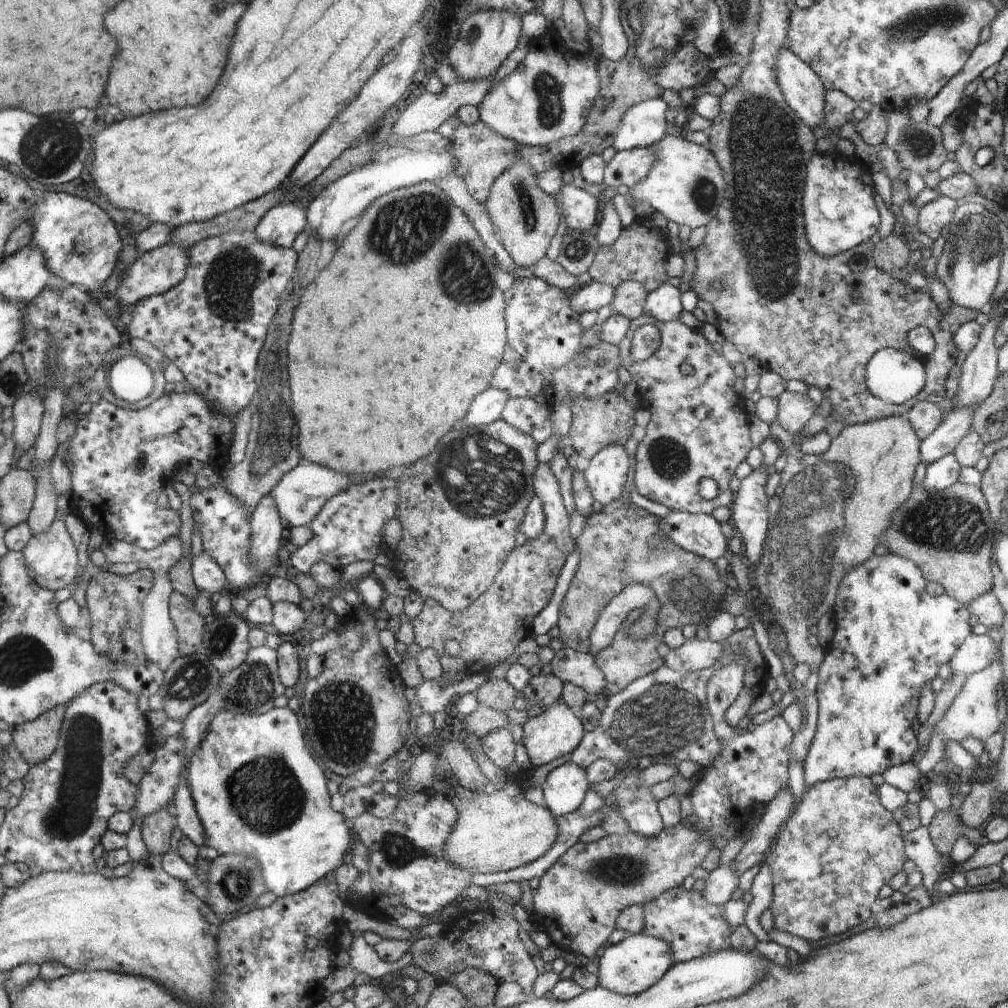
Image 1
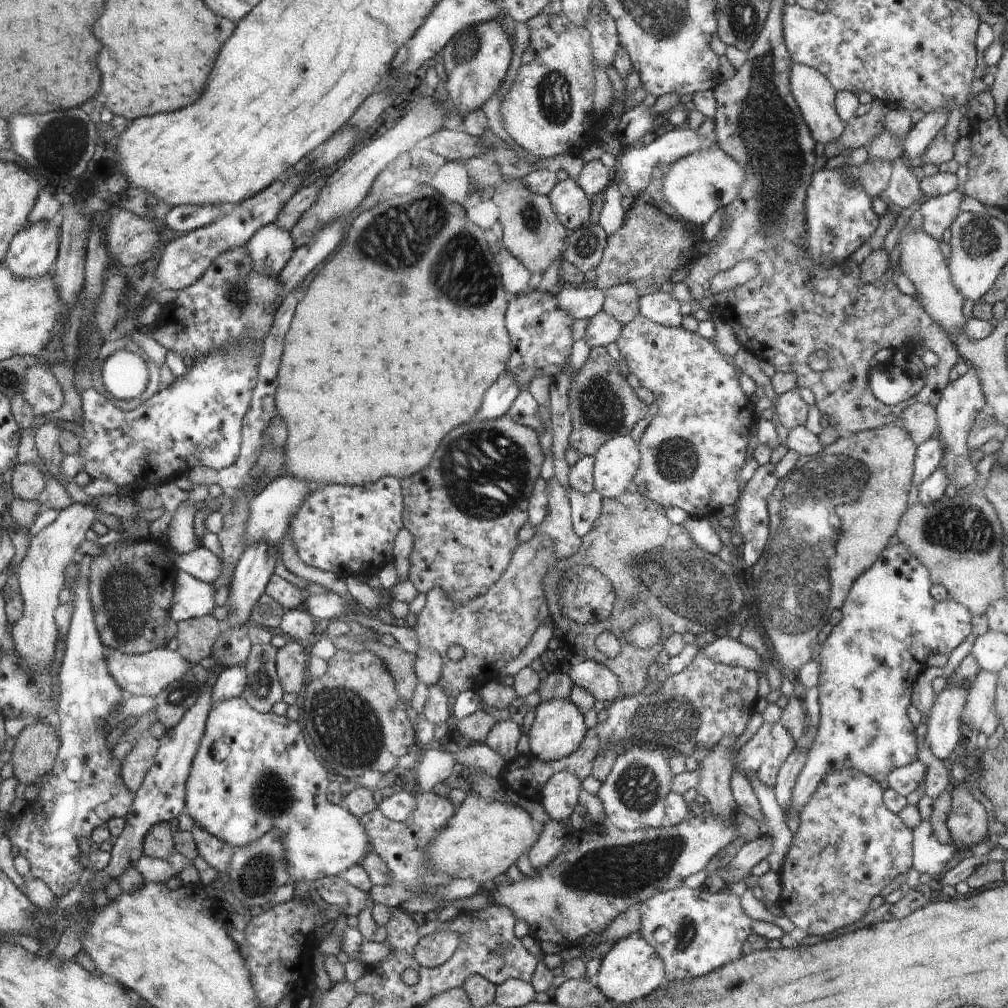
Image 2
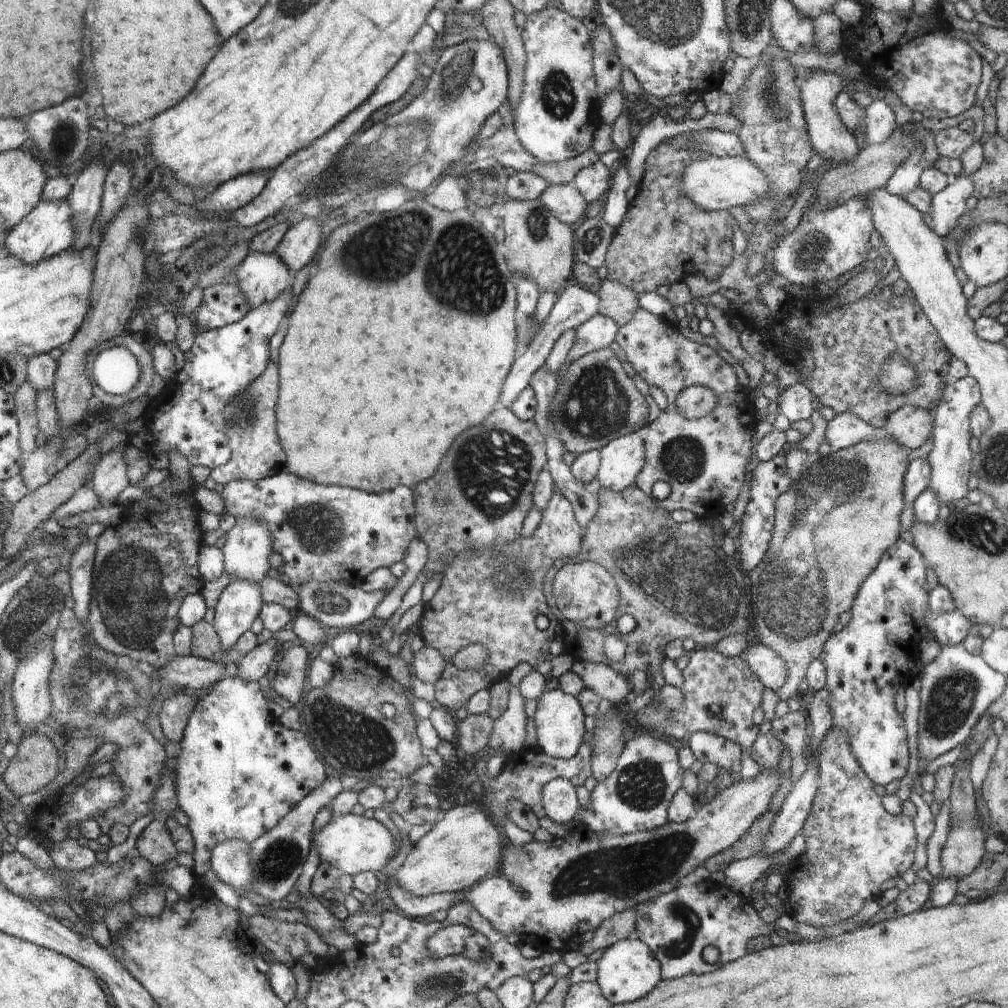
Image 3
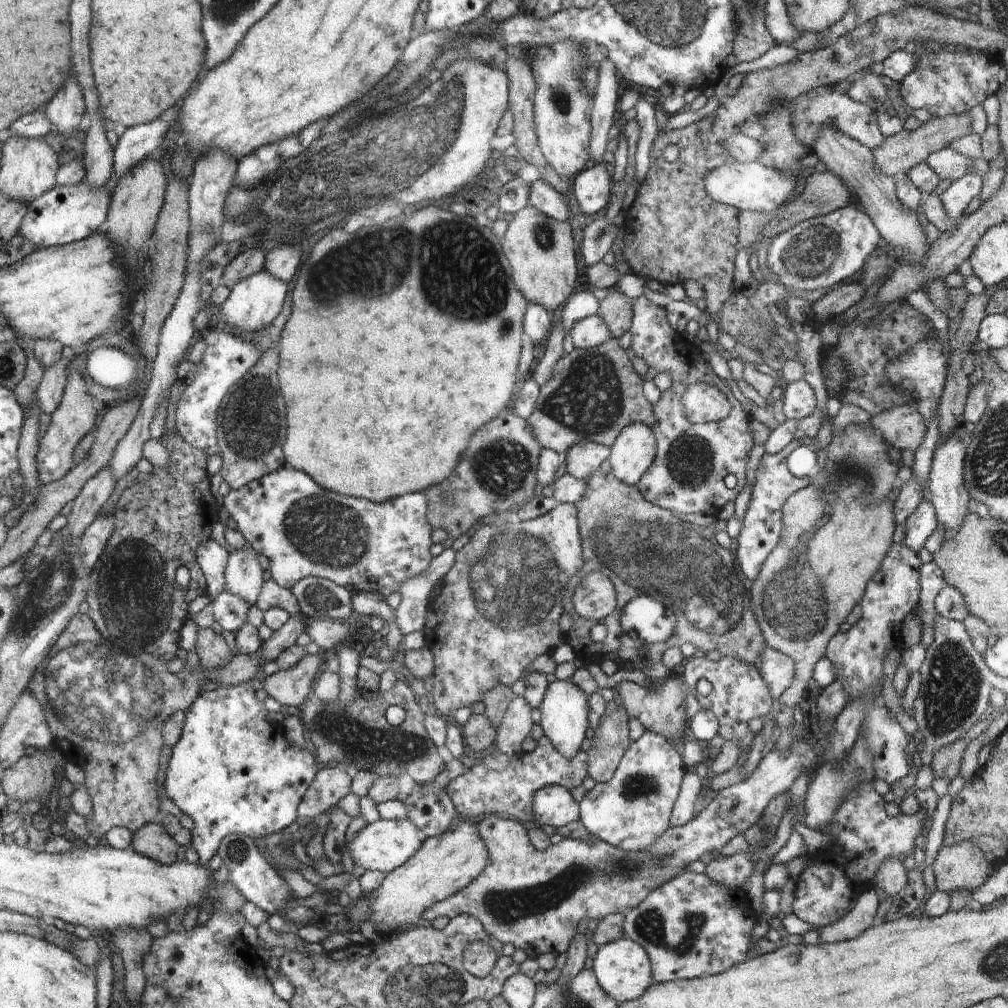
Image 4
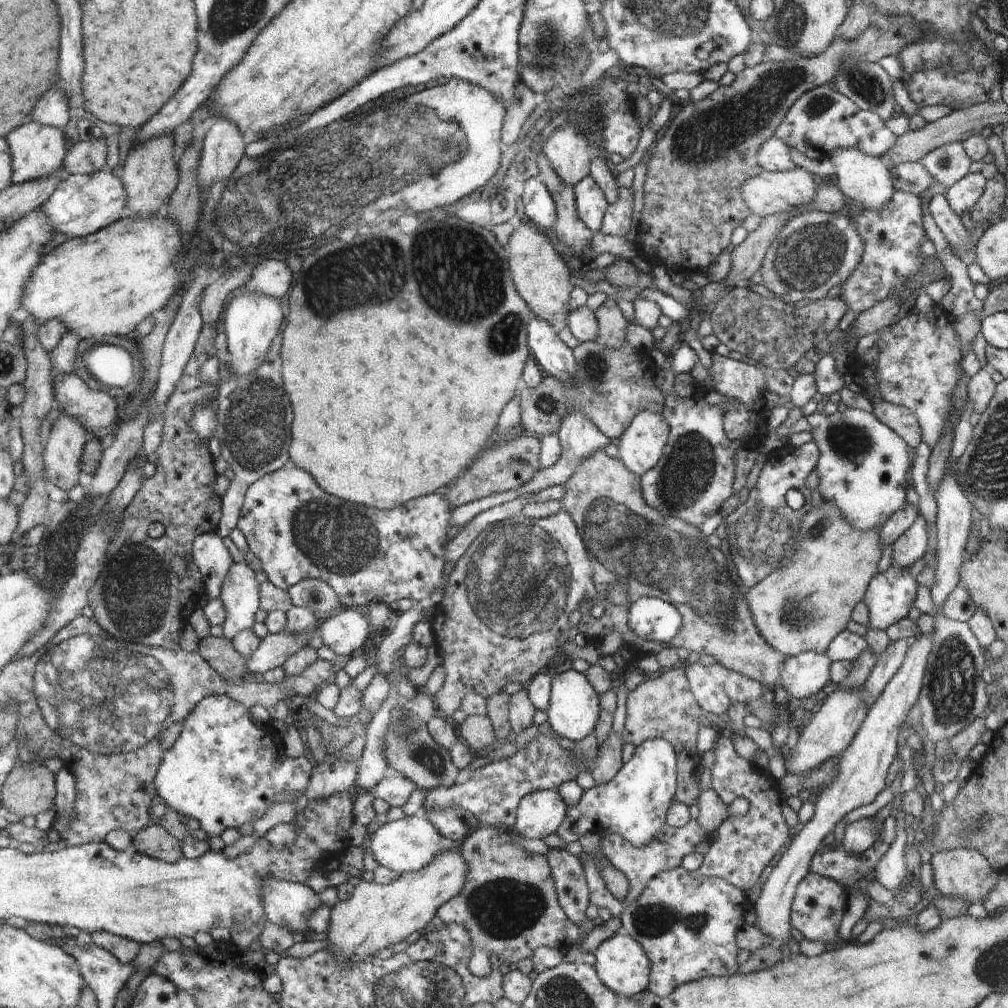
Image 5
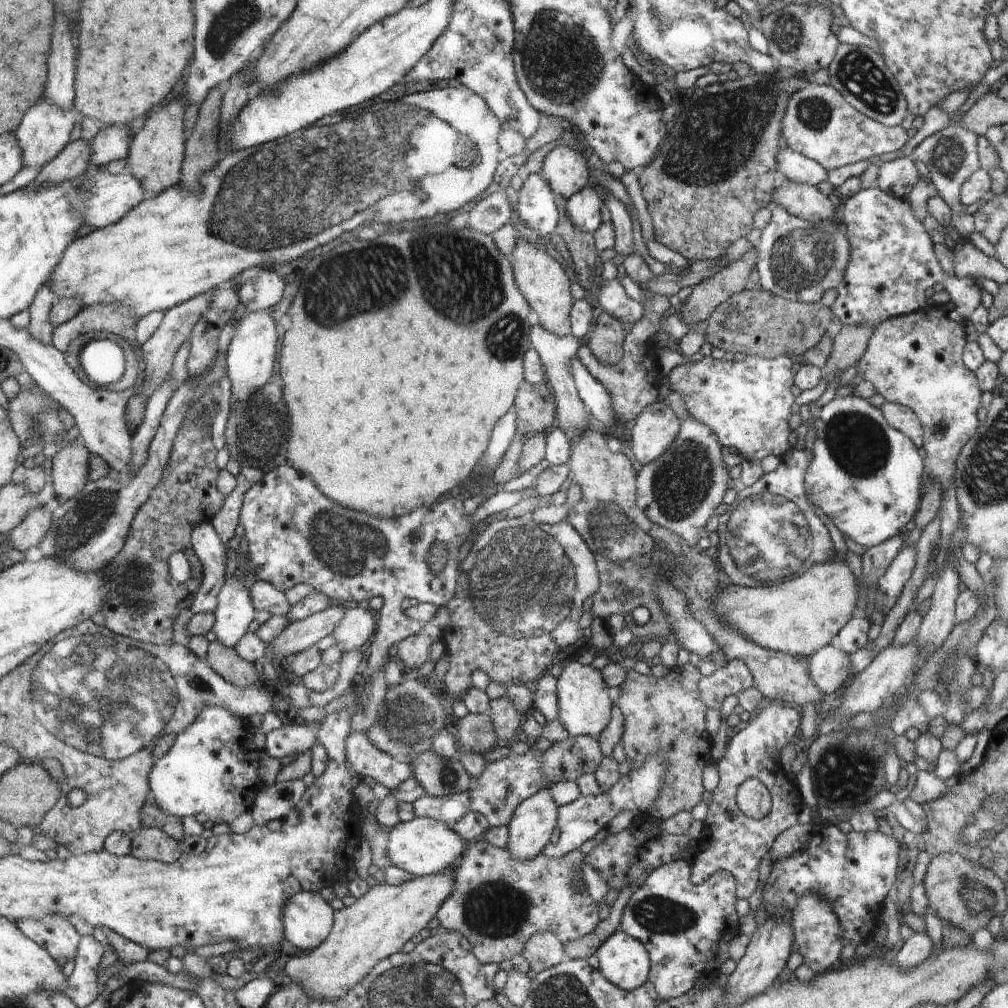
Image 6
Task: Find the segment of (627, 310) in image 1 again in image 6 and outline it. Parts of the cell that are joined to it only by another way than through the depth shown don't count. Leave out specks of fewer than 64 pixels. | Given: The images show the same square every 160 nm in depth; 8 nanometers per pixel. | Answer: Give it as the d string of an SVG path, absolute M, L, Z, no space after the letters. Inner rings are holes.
M598 311L587 337L589 349L603 365L615 365L623 359L623 323L617 318Z

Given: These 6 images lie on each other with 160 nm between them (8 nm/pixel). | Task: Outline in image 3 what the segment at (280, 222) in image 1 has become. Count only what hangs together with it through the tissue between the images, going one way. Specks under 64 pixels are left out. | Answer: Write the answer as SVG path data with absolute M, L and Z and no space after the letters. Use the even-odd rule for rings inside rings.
M248 252L236 269L236 280L253 309L277 300L282 292L293 286L294 278L289 266L276 252Z

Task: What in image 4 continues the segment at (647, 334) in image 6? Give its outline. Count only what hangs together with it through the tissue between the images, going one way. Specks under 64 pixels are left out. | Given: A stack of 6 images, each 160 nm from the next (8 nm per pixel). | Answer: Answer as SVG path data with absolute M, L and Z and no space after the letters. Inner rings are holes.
M610 337L589 349L574 348L554 363L552 376L539 388L535 408L527 421L543 449L551 448L564 454L573 444L582 441L594 441L610 448L629 424L644 423L651 427L654 424L652 403L642 394L642 379L634 372L632 362L617 338Z

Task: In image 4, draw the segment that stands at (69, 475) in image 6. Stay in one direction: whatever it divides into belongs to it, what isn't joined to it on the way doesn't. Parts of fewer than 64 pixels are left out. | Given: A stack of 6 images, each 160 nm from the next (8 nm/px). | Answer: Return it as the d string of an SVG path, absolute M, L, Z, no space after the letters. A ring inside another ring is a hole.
M74 358L68 364L68 382L64 386L64 393L58 410L52 415L49 430L41 440L38 460L42 485L58 482L70 472L70 469L75 465L73 461L75 446L93 430L92 427L96 422L98 403L91 394L88 394L86 382L77 371Z

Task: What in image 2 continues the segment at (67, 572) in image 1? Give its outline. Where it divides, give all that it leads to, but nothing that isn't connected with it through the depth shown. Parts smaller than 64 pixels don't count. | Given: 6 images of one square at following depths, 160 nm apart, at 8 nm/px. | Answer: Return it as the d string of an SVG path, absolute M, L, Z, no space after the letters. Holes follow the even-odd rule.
M95 493L93 499L87 503L72 503L56 513L55 520L50 526L44 528L40 534L31 541L29 556L18 568L17 576L20 582L20 592L24 598L24 616L12 628L16 650L26 665L44 671L56 660L58 652L58 636L60 625L57 623L58 592L64 586L64 568L68 566L78 548L84 540L86 530L96 522L98 514L110 514L122 519L142 516L148 510L142 510L136 505L135 499L121 495L107 495Z

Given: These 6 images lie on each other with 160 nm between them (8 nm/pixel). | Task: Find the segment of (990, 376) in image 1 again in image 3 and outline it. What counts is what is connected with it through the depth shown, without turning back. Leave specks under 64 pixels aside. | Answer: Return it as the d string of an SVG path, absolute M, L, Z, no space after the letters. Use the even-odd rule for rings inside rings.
M965 377L947 384L946 392L942 392L940 403L933 411L931 439L934 444L932 444L932 452L927 457L931 467L929 486L936 492L940 501L948 506L953 506L957 501L965 498L973 487L970 414L980 403L981 394L978 382L973 377Z

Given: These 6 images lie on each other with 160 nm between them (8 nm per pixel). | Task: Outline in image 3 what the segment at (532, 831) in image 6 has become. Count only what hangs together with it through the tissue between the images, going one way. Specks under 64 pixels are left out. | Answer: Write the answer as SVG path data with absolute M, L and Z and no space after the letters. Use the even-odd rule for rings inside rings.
M553 779L547 783L542 793L545 816L550 820L563 824L572 821L576 810L578 810L578 800L574 794L574 784L567 779Z

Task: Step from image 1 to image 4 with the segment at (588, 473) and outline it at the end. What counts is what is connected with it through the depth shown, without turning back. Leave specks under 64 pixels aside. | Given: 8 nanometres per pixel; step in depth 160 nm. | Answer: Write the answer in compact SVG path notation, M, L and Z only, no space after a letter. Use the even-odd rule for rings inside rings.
M632 423L609 449L611 471L619 481L636 485L656 459L656 435L650 425Z

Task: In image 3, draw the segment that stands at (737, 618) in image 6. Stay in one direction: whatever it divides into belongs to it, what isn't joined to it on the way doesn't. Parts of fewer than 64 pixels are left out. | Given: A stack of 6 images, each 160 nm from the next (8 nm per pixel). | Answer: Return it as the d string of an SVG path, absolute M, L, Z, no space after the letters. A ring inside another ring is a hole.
M881 434L878 440L862 440L862 442L858 442L858 444L854 444L849 448L840 451L835 450L825 463L815 462L813 472L796 477L790 489L776 499L775 520L768 551L762 563L758 564L758 568L754 568L750 572L750 580L752 580L750 596L753 596L753 623L755 627L753 640L770 648L786 664L788 677L784 685L777 691L780 700L787 701L792 696L798 694L798 688L805 678L808 664L812 660L818 659L826 640L828 640L831 634L839 632L844 628L844 625L838 622L840 614L850 611L854 600L857 599L862 584L869 579L869 576L877 569L877 565L881 563L881 560L888 553L889 549L893 547L894 542L896 542L898 530L900 530L900 512L904 508L905 476L909 470L909 453L908 448L896 444L892 438L887 437L885 434Z

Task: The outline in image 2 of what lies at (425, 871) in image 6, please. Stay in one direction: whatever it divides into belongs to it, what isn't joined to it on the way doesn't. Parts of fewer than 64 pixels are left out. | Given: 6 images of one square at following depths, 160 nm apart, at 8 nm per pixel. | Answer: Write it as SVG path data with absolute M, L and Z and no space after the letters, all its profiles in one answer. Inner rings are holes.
M234 697L216 701L215 705L208 713L205 729L196 754L194 755L192 766L185 784L185 812L187 812L202 830L208 834L218 837L225 844L231 844L235 847L245 847L247 844L254 843L265 835L268 831L278 831L285 849L287 850L287 865L291 876L292 883L296 881L309 884L316 879L324 879L326 877L340 876L344 874L344 870L352 868L354 864L363 862L365 856L368 855L368 844L370 844L369 833L366 832L358 817L353 813L340 808L340 806L332 806L332 803L327 799L328 788L328 772L322 766L322 762L316 758L316 754L312 750L306 748L306 740L302 738L300 726L287 716L279 716L273 712L261 713L258 712L247 700L242 697Z

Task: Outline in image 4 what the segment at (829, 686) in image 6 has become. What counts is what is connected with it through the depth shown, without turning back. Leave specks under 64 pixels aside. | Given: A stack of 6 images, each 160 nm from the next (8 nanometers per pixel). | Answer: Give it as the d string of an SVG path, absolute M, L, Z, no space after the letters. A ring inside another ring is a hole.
M766 646L757 668L777 704L779 696L795 679L795 660L787 654Z

